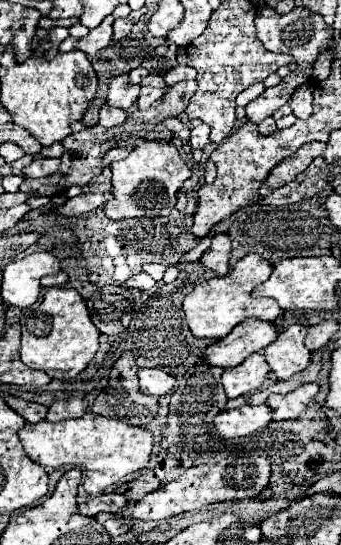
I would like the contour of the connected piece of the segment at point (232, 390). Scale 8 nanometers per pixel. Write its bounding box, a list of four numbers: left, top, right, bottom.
[223,353,269,399]

